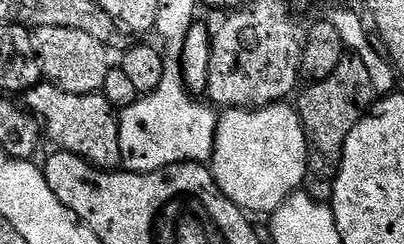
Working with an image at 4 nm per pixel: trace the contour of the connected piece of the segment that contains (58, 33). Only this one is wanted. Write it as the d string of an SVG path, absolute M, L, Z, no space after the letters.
M42 27L31 30L32 49L40 64L40 76L47 84L74 95L100 93L110 68L109 46L98 43L83 31L70 31L70 27Z

